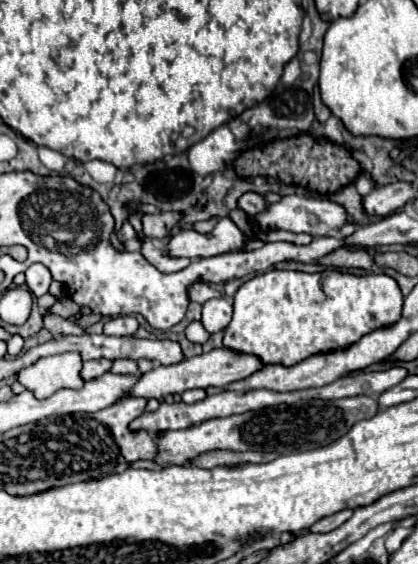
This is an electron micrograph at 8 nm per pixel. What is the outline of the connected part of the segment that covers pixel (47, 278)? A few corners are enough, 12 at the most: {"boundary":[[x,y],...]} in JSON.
{"boundary":[[44,265],[26,269],[26,285],[36,297],[46,295],[52,275]]}

